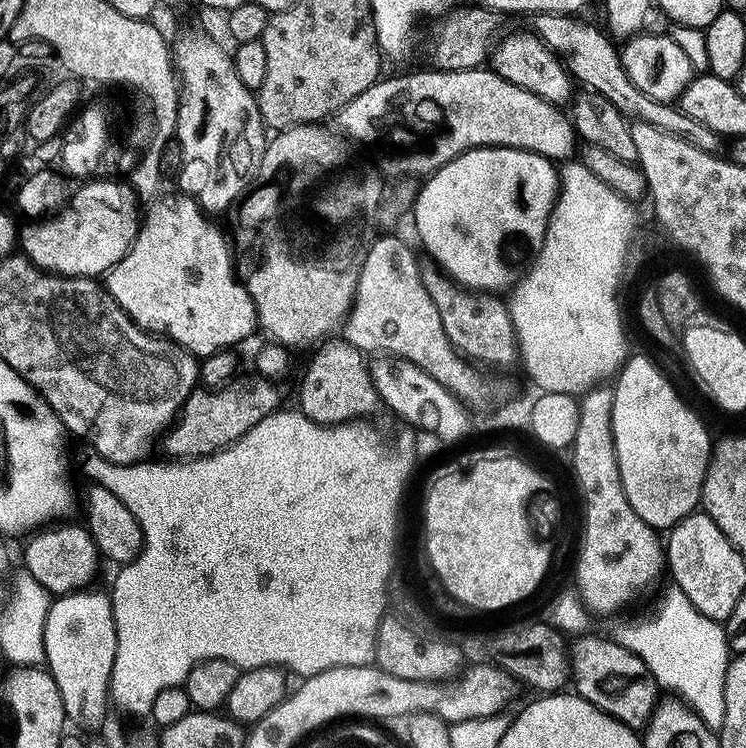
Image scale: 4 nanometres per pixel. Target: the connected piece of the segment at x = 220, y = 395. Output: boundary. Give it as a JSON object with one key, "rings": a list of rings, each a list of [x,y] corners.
{"rings":[[[253,378],[249,384],[229,383],[215,390],[194,390],[188,395],[180,410],[180,415],[172,421],[170,427],[163,433],[162,444],[169,452],[169,457],[196,460],[199,456],[212,456],[237,444],[244,435],[262,418],[277,411],[280,404],[280,384],[267,379]]]}

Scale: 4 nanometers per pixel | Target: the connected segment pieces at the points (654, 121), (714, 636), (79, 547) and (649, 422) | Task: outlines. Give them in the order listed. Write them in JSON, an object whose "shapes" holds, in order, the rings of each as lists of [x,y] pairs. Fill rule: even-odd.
{"shapes":[[[[542,12],[535,17],[534,31],[543,40],[551,52],[555,52],[568,69],[568,75],[577,85],[602,94],[610,103],[628,117],[629,121],[656,126],[671,136],[682,138],[704,152],[719,153],[722,138],[714,130],[702,126],[702,122],[694,122],[690,114],[686,114],[675,103],[658,102],[658,98],[650,98],[650,94],[642,94],[638,86],[626,74],[620,62],[620,53],[614,44],[613,37],[603,27],[595,28],[584,20],[576,20],[575,15],[562,12]]],[[[672,586],[669,589],[669,592],[661,598],[660,605],[653,610],[649,620],[632,620],[629,624],[621,626],[620,633],[618,633],[619,642],[634,654],[638,654],[642,658],[642,662],[646,662],[646,666],[661,689],[669,688],[672,691],[669,693],[675,694],[693,712],[697,712],[704,724],[713,730],[719,730],[726,710],[724,679],[730,663],[730,655],[728,656],[730,640],[724,637],[724,632],[720,629],[723,627],[717,621],[706,618],[706,614],[699,612],[688,601],[686,594],[682,594],[680,588]]],[[[60,522],[55,526],[45,526],[29,535],[23,541],[24,544],[24,564],[23,571],[29,572],[37,580],[41,589],[45,593],[52,592],[53,597],[65,596],[71,592],[79,592],[87,589],[88,584],[96,574],[96,567],[102,564],[100,551],[96,549],[96,543],[88,533],[87,527],[83,523],[68,524],[72,522]]],[[[629,355],[615,377],[612,388],[612,433],[626,498],[651,528],[671,529],[684,516],[697,511],[704,491],[708,461],[712,459],[714,440],[708,437],[703,422],[680,401],[671,382],[644,356]]]]}

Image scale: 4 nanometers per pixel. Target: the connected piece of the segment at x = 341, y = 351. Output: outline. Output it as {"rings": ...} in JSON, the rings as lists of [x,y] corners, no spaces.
{"rings":[[[329,338],[319,345],[313,354],[300,382],[299,411],[310,417],[316,424],[339,424],[344,421],[360,422],[377,407],[381,407],[380,395],[374,390],[374,384],[368,373],[369,361],[365,353],[355,348],[350,340],[343,338]]]}

